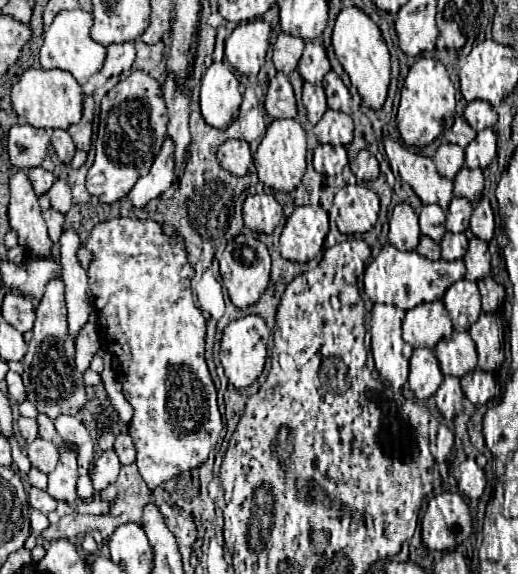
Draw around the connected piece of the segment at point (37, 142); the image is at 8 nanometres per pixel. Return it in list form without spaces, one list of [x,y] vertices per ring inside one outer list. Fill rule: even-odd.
[[[17,123],[9,131],[9,157],[17,169],[29,169],[41,165],[49,153],[49,133],[35,129],[29,123]]]

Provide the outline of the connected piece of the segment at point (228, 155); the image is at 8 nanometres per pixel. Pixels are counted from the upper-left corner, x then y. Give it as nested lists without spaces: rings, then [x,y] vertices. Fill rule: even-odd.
[[[227,139],[217,151],[217,159],[223,169],[237,177],[245,175],[253,163],[249,143],[243,139]]]

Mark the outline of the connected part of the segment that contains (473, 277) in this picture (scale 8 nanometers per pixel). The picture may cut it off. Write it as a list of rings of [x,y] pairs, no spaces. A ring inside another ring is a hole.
[[[473,237],[469,241],[469,247],[467,247],[467,253],[463,257],[465,261],[465,267],[467,267],[467,273],[465,273],[465,279],[469,281],[479,281],[481,275],[489,275],[489,249],[487,249],[487,243],[483,239],[477,239]]]

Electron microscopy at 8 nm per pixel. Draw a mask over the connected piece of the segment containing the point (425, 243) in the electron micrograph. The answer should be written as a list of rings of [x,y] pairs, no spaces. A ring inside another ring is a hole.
[[[423,235],[421,241],[419,241],[417,253],[423,255],[423,257],[427,257],[427,259],[431,259],[431,261],[441,259],[441,247],[439,247],[439,243],[435,243],[433,239],[429,239],[429,237],[425,237],[425,235]]]

